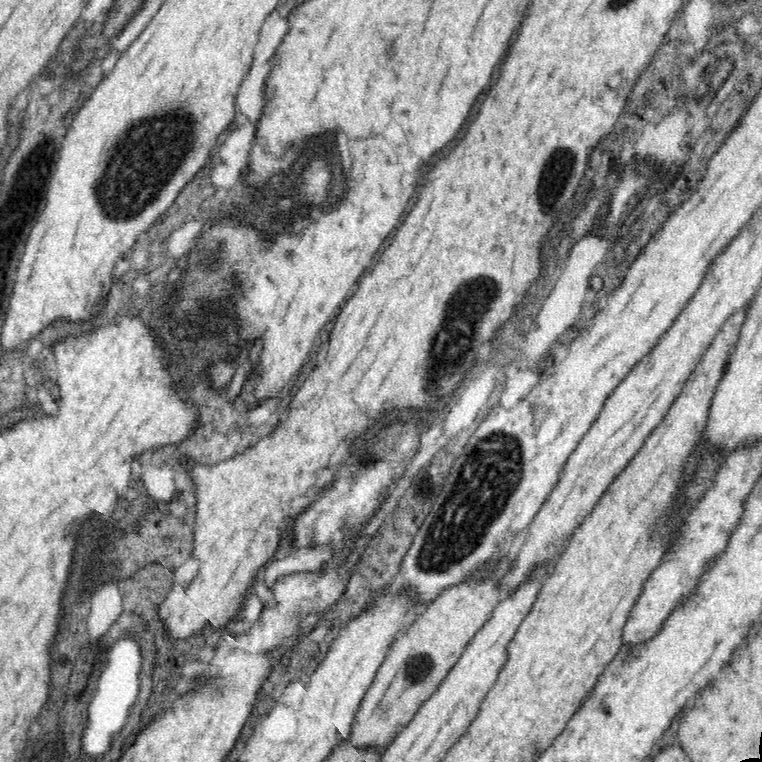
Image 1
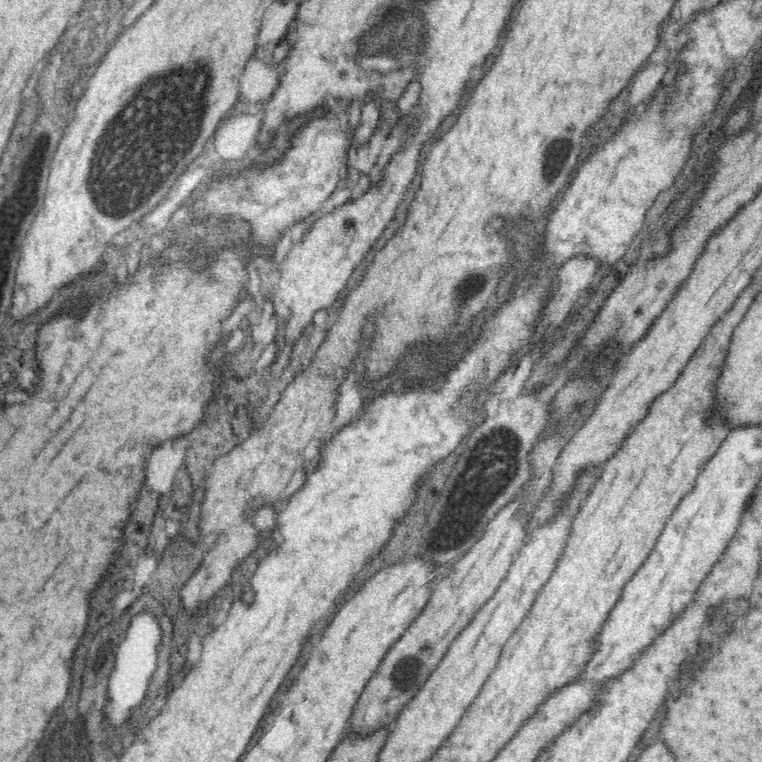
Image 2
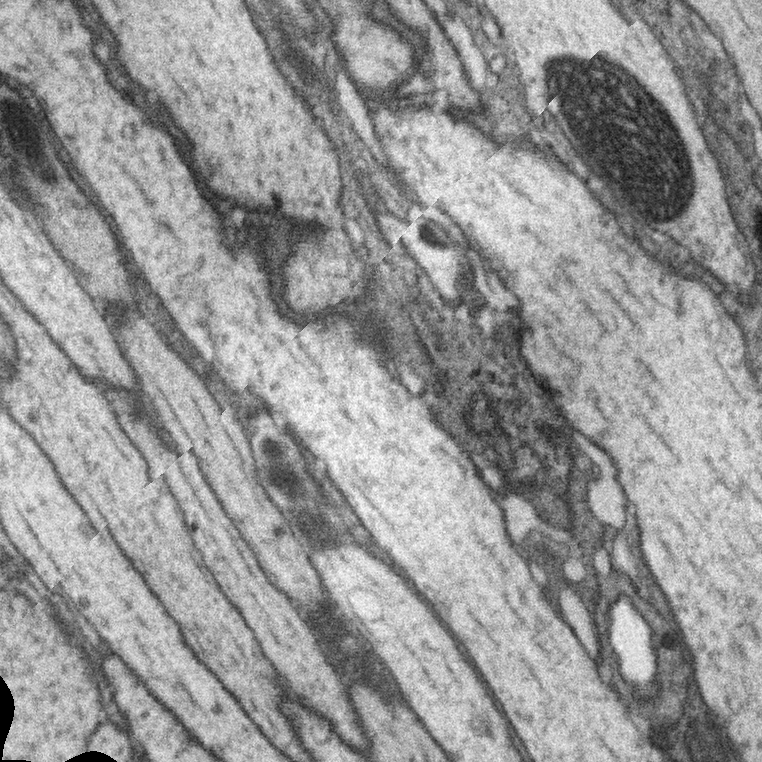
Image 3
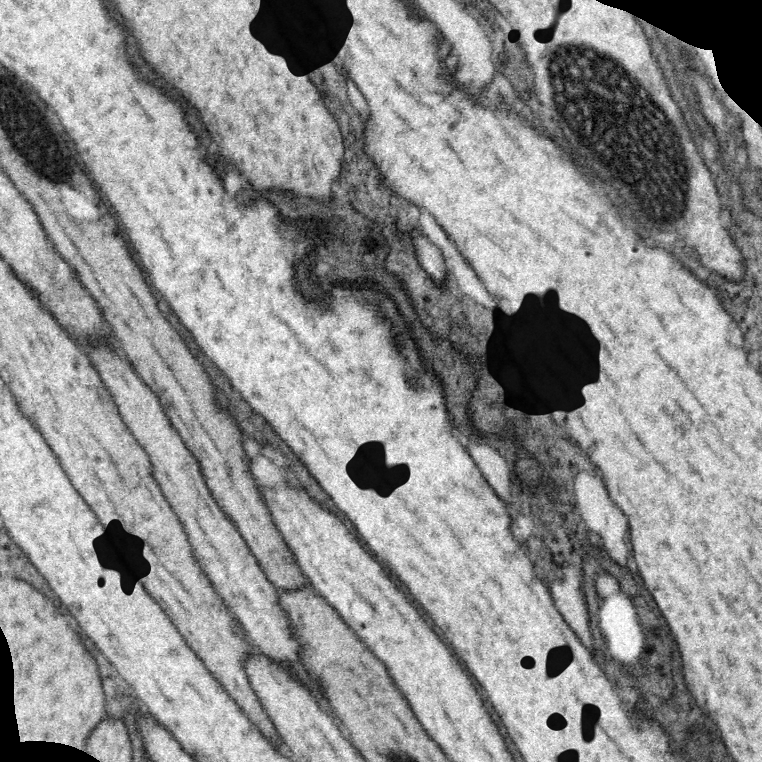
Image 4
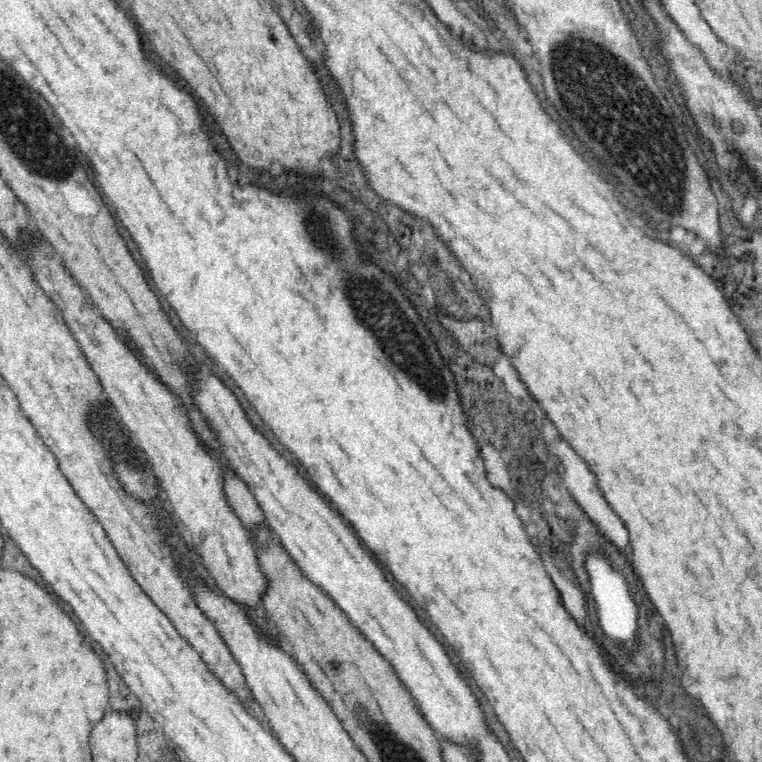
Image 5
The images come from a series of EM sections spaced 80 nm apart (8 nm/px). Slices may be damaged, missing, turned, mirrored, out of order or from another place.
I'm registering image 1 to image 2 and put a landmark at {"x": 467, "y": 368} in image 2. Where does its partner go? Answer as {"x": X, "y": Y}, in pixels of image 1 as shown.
{"x": 467, "y": 379}

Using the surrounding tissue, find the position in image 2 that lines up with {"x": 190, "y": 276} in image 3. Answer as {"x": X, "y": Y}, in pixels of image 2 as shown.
{"x": 572, "y": 265}

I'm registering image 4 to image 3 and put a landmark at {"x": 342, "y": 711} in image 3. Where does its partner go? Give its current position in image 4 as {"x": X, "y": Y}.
{"x": 337, "y": 715}

